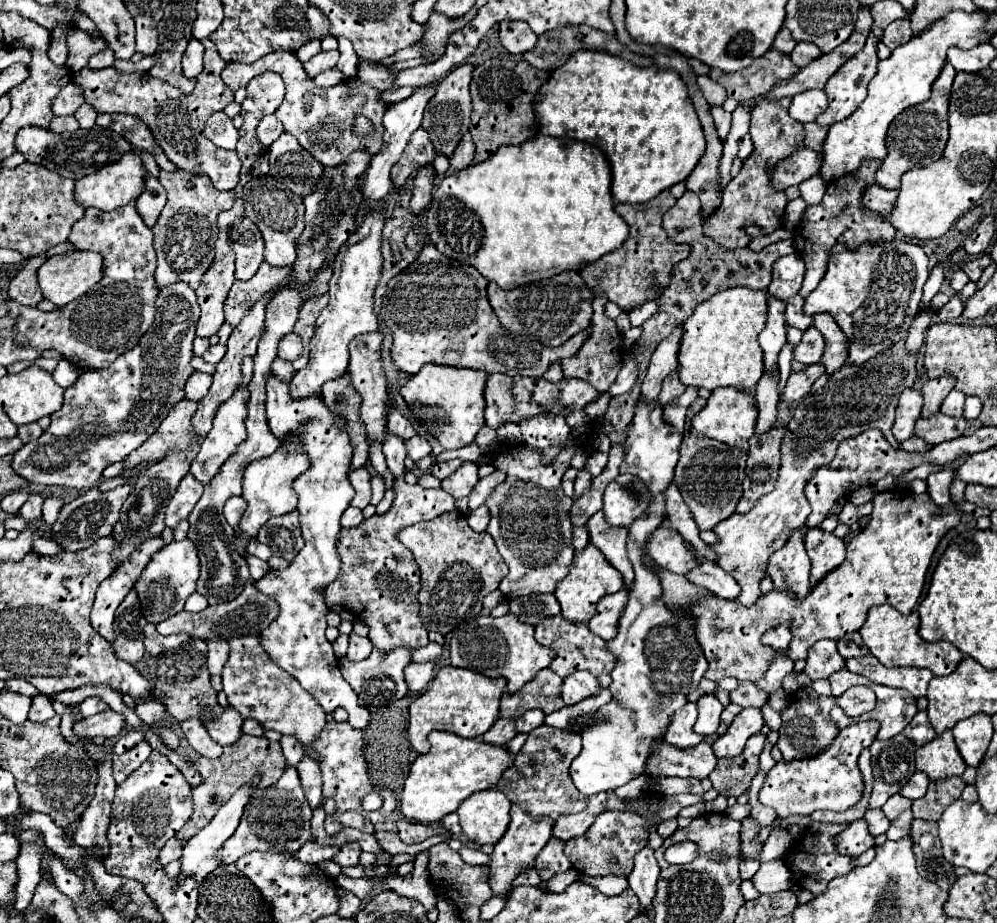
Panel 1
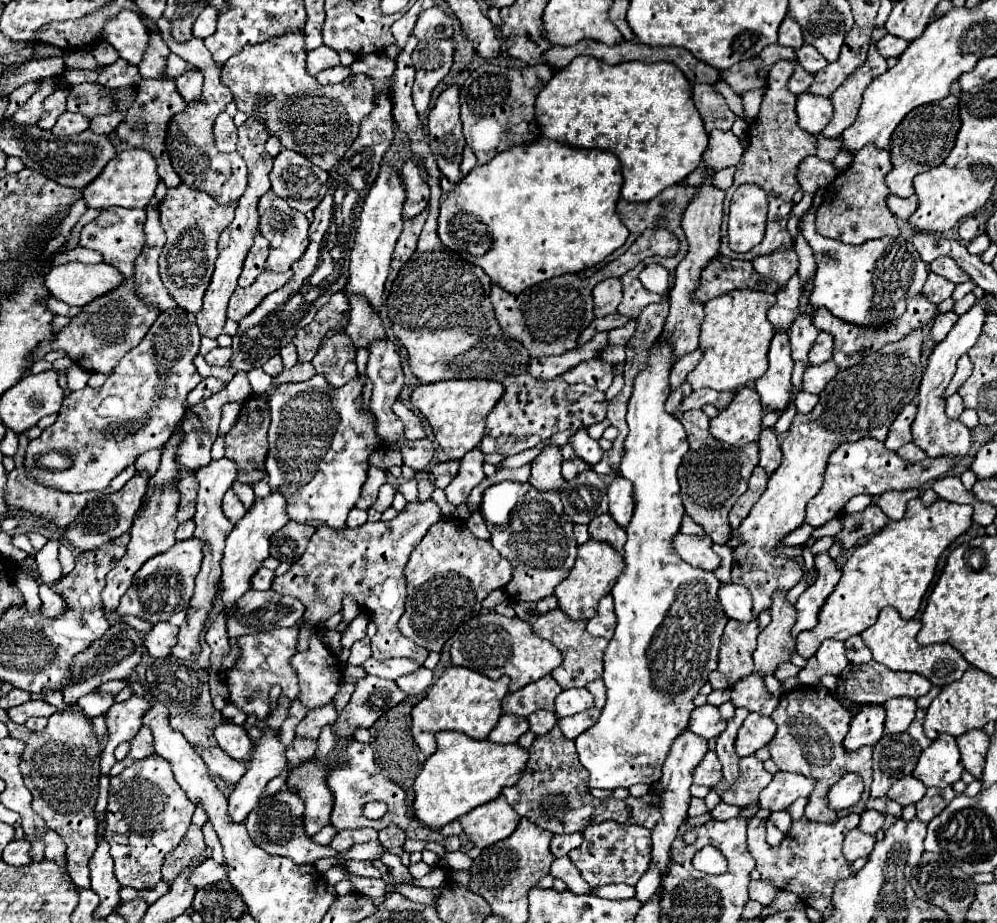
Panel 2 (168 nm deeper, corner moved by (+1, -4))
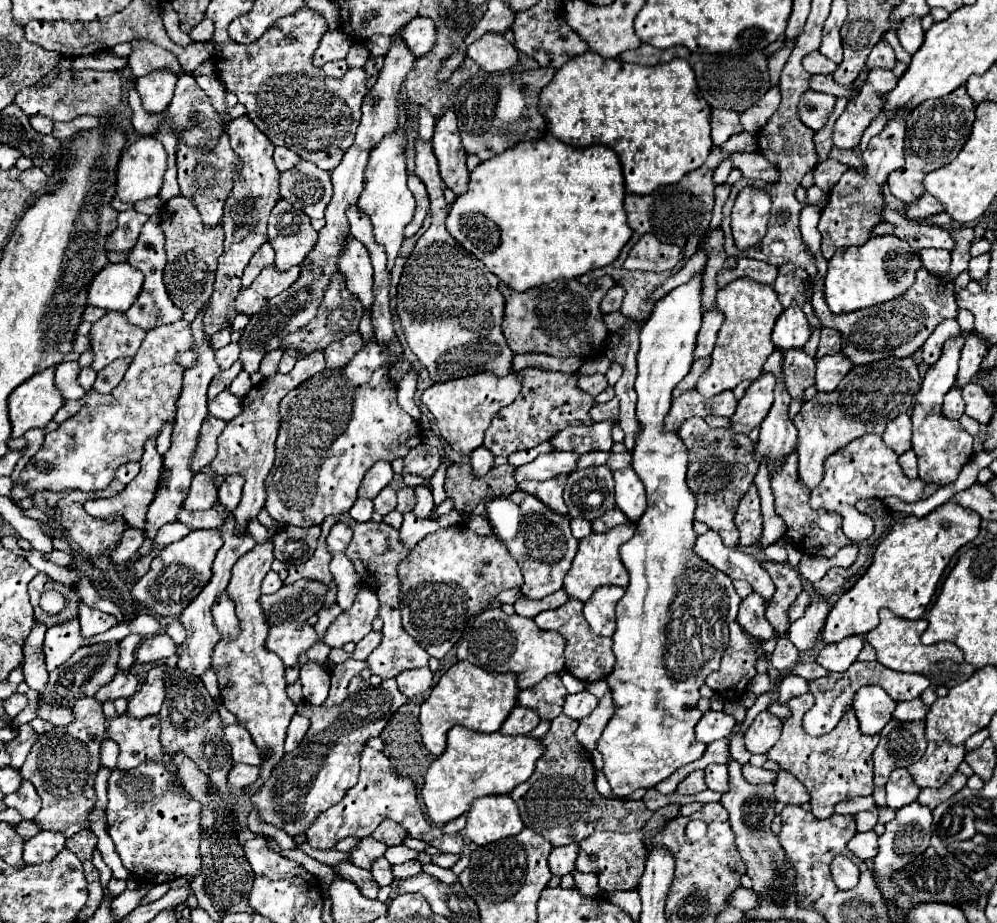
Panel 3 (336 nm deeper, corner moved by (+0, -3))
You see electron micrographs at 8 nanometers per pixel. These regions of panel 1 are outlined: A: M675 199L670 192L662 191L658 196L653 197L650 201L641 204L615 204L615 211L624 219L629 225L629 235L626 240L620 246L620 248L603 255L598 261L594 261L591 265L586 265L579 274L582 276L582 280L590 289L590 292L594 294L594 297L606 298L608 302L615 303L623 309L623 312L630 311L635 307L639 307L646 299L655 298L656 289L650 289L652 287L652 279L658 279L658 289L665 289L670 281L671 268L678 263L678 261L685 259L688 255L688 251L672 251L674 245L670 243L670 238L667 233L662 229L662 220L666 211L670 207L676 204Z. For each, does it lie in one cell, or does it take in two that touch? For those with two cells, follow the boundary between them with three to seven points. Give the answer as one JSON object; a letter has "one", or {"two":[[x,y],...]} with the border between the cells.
{"A":"one"}

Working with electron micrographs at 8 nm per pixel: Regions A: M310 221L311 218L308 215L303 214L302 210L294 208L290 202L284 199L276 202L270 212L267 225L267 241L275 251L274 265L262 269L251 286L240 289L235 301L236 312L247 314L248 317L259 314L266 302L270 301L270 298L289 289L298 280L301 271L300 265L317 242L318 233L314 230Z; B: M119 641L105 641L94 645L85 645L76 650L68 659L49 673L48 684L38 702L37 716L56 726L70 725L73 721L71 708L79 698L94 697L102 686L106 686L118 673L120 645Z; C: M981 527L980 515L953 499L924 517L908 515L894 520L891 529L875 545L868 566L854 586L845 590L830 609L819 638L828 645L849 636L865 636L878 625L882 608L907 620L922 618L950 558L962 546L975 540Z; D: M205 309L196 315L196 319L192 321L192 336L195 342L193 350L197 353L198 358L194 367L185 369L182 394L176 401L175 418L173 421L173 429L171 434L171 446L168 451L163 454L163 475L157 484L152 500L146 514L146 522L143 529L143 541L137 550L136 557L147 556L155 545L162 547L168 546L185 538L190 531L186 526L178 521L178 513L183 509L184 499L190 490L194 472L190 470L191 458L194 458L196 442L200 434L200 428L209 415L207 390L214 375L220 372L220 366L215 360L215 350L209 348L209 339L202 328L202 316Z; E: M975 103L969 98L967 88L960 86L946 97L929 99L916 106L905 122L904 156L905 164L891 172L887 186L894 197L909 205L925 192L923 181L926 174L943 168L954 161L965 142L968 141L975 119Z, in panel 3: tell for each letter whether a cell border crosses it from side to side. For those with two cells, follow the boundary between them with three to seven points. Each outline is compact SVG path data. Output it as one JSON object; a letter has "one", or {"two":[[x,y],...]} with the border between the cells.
{"A":{"two":[[274,264],[280,270],[299,265]]},"B":{"two":[[41,701],[43,700],[54,705],[63,705],[70,709]]},"C":"one","D":{"two":[[176,522],[166,523],[154,535],[154,545]]},"E":"one"}

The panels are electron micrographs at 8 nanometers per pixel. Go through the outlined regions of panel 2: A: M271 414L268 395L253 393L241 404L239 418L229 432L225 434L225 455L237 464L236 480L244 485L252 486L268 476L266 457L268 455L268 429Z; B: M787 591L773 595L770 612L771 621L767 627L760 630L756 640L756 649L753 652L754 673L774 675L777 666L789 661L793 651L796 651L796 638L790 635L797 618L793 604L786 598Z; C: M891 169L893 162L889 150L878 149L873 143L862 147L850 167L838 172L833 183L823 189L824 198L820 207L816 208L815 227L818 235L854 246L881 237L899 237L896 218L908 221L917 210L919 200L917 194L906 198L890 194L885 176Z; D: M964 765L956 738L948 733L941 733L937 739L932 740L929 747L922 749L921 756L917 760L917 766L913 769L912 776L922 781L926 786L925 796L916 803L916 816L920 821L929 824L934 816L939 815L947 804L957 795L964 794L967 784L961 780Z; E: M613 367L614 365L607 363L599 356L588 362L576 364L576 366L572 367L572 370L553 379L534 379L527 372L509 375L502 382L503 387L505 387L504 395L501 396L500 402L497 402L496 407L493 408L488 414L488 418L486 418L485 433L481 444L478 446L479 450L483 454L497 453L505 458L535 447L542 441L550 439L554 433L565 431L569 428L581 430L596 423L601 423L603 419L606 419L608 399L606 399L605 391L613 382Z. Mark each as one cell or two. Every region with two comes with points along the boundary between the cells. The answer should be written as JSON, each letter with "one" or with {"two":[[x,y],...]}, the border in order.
{"A":"one","B":"one","C":{"two":[[890,194],[886,198],[886,204],[895,218]]},"D":{"two":[[960,780],[942,788],[935,786],[928,786],[926,788]]},"E":{"two":[[562,375],[571,383],[589,384],[604,392]]}}

